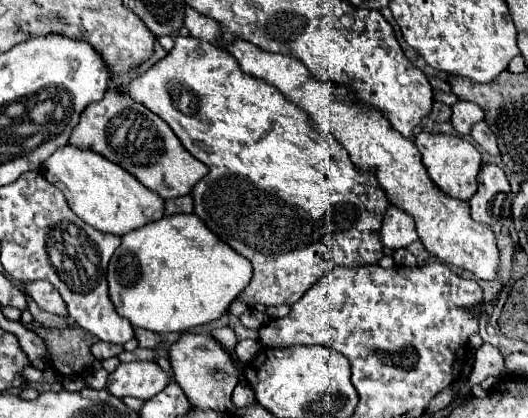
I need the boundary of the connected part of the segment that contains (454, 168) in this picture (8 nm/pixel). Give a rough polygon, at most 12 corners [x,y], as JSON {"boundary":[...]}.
{"boundary":[[419,133],[435,185],[469,201],[481,153],[463,137]]}

